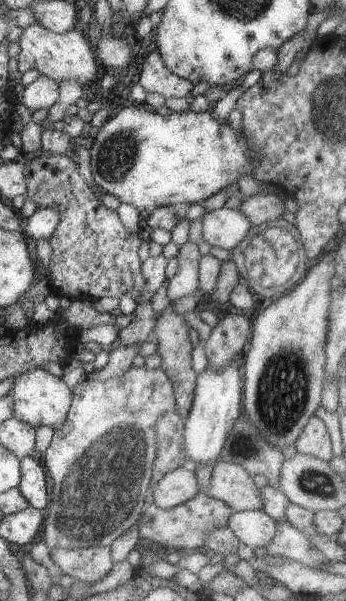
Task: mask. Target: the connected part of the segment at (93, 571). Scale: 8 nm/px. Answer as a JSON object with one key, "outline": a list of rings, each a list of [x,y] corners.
{"outline":[[[91,546],[76,550],[55,548],[50,549],[50,557],[63,574],[87,585],[101,581],[114,565],[110,546]]]}

